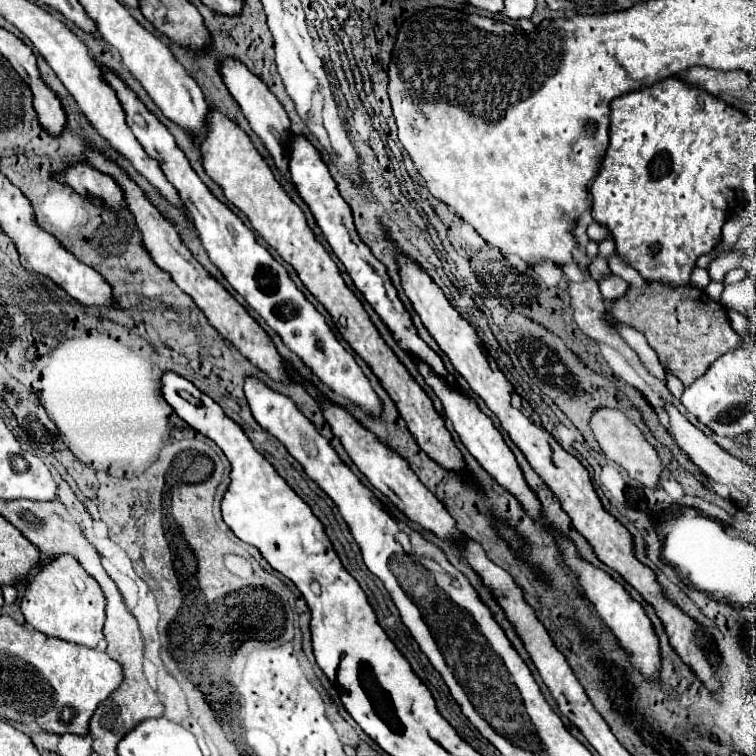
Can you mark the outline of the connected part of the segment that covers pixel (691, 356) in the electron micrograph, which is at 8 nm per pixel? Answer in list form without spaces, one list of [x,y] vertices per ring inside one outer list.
[[[646,282],[640,288],[628,288],[620,300],[610,302],[606,318],[610,320],[610,316],[642,332],[658,352],[660,362],[686,386],[702,376],[718,356],[742,346],[742,338],[730,326],[726,308],[692,284],[670,288],[660,282]]]

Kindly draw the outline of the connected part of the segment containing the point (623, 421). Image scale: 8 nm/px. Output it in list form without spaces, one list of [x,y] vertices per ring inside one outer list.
[[[618,408],[594,410],[594,414],[590,418],[590,430],[594,432],[594,438],[600,444],[602,452],[608,460],[620,464],[628,472],[628,476],[638,480],[640,484],[650,486],[650,488],[658,486],[660,472],[662,472],[662,462],[660,462],[654,446],[650,446],[646,442],[640,428],[632,420],[628,420],[628,416],[622,410],[618,410]]]

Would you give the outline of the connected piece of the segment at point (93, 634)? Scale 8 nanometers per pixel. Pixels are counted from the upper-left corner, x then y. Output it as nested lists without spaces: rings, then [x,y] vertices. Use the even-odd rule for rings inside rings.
[[[62,554],[54,562],[42,566],[32,576],[20,608],[26,622],[42,634],[88,648],[96,648],[96,644],[102,640],[104,594],[98,582],[68,554]]]

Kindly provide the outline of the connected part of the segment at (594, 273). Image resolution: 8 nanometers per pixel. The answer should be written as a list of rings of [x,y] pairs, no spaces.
[[[596,256],[594,262],[590,264],[590,276],[592,276],[596,282],[600,282],[604,276],[610,276],[610,274],[612,274],[612,272],[610,272],[610,268],[608,268],[608,262],[606,262],[604,258]]]

